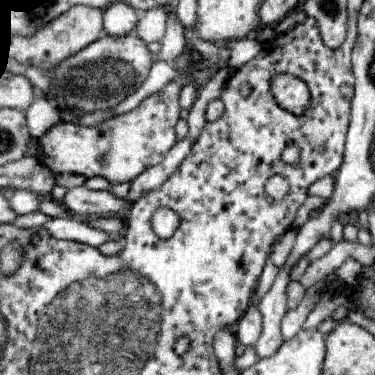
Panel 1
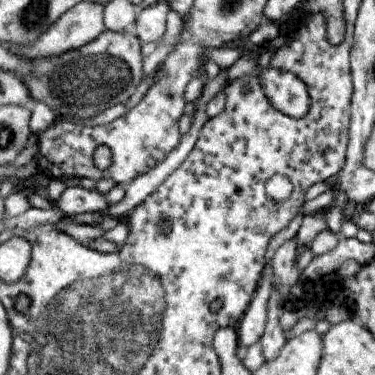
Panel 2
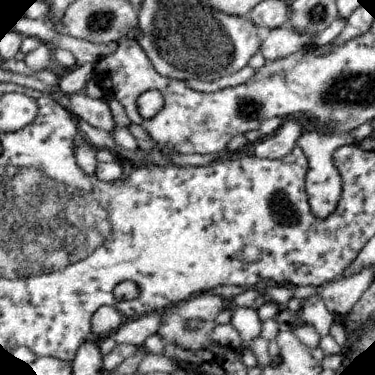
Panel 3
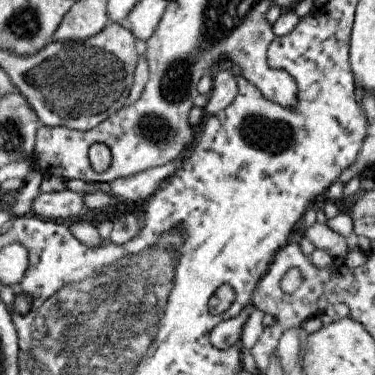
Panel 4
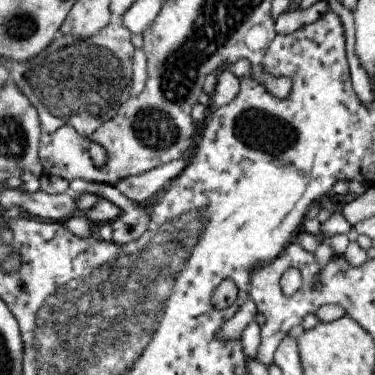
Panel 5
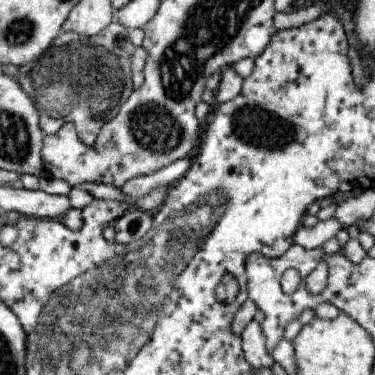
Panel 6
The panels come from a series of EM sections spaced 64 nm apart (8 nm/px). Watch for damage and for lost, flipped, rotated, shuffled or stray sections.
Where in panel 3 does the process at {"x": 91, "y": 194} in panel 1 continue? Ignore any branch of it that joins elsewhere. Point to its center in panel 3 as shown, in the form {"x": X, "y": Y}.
{"x": 95, "y": 112}

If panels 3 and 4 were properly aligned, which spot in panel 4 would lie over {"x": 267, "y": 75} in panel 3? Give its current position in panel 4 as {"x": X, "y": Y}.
{"x": 162, "y": 52}

